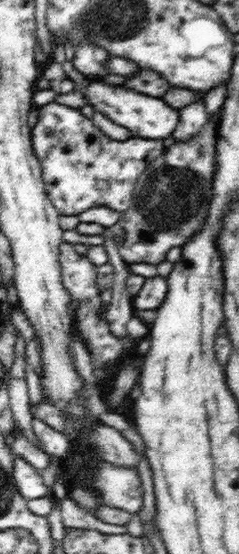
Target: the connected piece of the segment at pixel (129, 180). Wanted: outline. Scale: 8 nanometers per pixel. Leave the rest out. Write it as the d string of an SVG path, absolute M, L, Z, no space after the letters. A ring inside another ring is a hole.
M60 101L42 106L38 114L40 114L40 120L36 120L36 126L33 126L31 144L34 144L34 154L41 164L43 183L46 184L48 198L60 215L82 214L88 208L100 206L123 213L132 206L133 192L139 176L150 163L165 153L164 142L160 139L132 136L124 141L112 140L94 126L92 119L84 118L84 113L80 114L80 109L70 108L69 105L61 104Z

